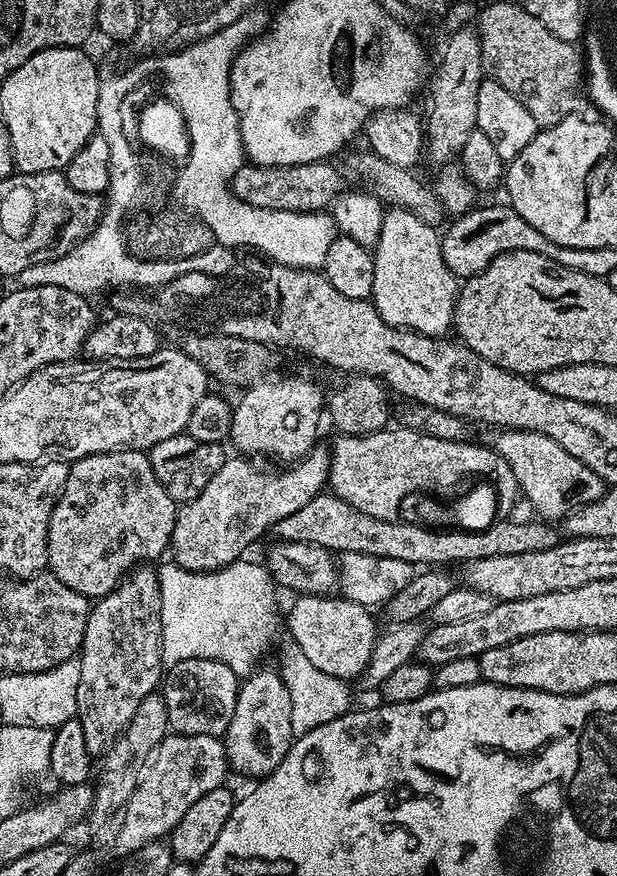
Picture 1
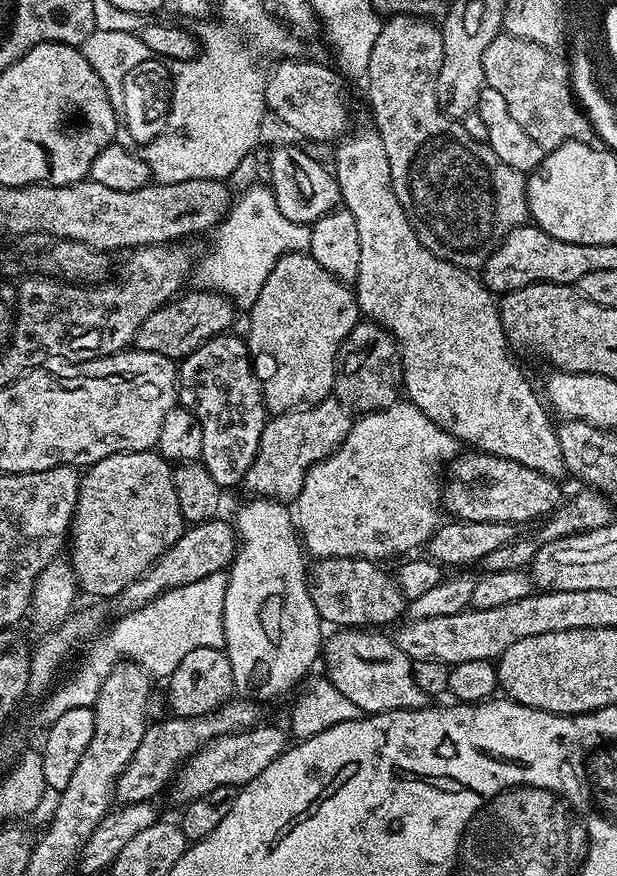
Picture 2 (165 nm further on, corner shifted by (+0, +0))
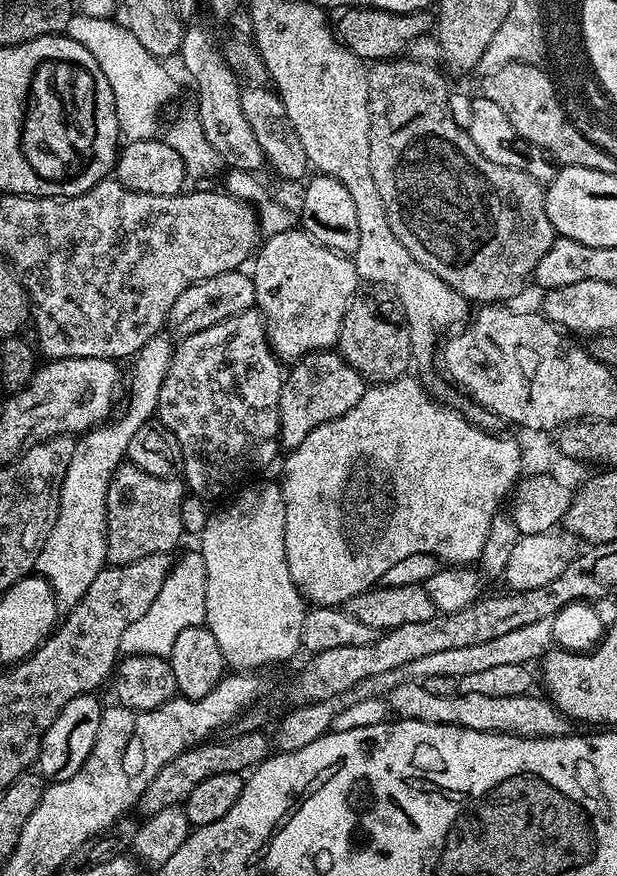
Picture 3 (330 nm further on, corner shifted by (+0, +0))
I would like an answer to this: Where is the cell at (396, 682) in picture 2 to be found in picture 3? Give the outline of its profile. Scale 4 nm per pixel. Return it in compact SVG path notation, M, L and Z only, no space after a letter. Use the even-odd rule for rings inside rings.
M420 682L399 684L391 689L390 708L401 720L417 720L427 724L453 724L466 730L501 732L511 736L566 736L570 732L570 721L563 712L553 706L551 700L537 694L457 694L443 696L430 694Z

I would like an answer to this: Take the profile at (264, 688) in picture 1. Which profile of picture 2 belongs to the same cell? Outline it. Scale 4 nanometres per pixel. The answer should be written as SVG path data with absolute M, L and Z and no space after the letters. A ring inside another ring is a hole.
M248 498L236 512L234 527L238 547L236 557L226 569L228 581L222 610L223 650L230 662L232 687L243 699L255 702L276 700L286 695L290 688L295 689L322 656L322 621L318 610L314 610L314 602L310 602L304 564L306 552L289 505L279 500Z

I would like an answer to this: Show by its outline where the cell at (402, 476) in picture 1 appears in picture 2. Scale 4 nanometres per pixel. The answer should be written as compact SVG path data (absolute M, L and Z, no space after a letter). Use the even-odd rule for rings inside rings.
M465 451L452 461L451 471L452 477L449 480L447 477L442 488L442 504L458 520L523 526L555 512L562 500L556 485L559 483L553 477L538 474L538 470L530 470L530 466L522 466L510 458L491 456L489 452Z

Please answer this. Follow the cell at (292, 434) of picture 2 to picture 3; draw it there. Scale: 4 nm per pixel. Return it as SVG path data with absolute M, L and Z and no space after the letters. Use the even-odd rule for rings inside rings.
M336 350L314 352L311 356L295 361L289 368L292 369L287 369L278 410L280 442L285 449L291 450L299 446L310 430L322 426L322 422L342 418L346 410L354 410L354 406L358 406L358 398L362 398L366 382L358 370L344 361Z

